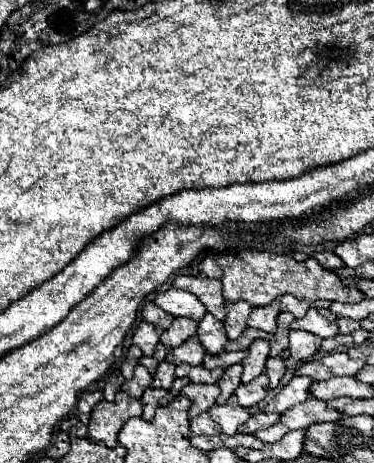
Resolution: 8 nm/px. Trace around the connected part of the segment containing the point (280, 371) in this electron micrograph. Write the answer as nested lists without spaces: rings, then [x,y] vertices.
[[[269,358],[267,360],[267,376],[271,378],[271,382],[269,382],[269,388],[277,388],[277,384],[279,384],[279,380],[281,380],[281,376],[285,374],[285,362],[283,362],[283,358]]]

